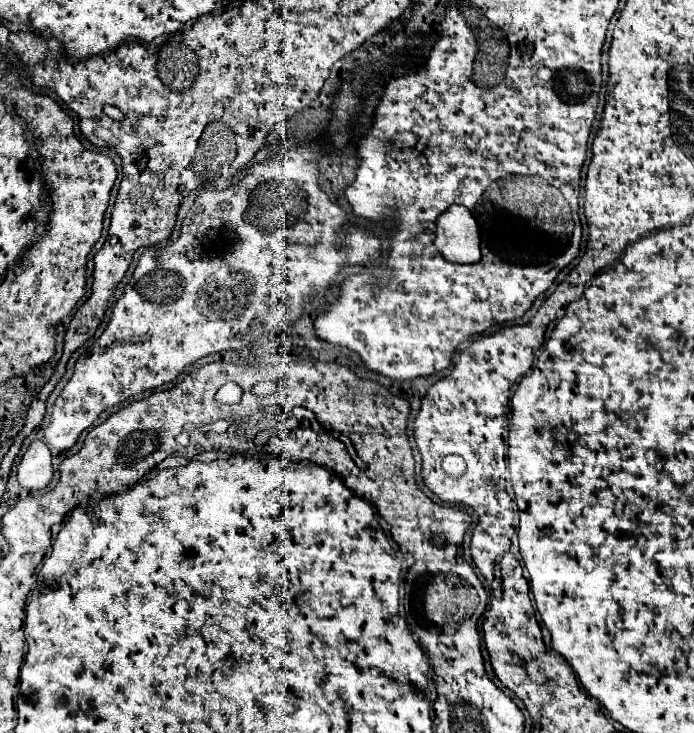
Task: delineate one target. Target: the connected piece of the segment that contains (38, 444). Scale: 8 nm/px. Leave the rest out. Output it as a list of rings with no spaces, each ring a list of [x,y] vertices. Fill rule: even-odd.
[[[34,440],[18,464],[18,482],[28,490],[42,490],[52,480],[52,454],[42,440]]]

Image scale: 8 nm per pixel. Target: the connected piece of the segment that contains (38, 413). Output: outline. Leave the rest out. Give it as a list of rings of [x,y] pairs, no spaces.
[[[34,398],[34,400],[32,400],[32,406],[30,406],[30,410],[28,410],[28,420],[26,420],[24,428],[20,430],[20,434],[22,434],[22,436],[28,436],[34,428],[38,428],[38,426],[40,426],[42,416],[44,416],[44,410],[46,410],[44,400]]]

